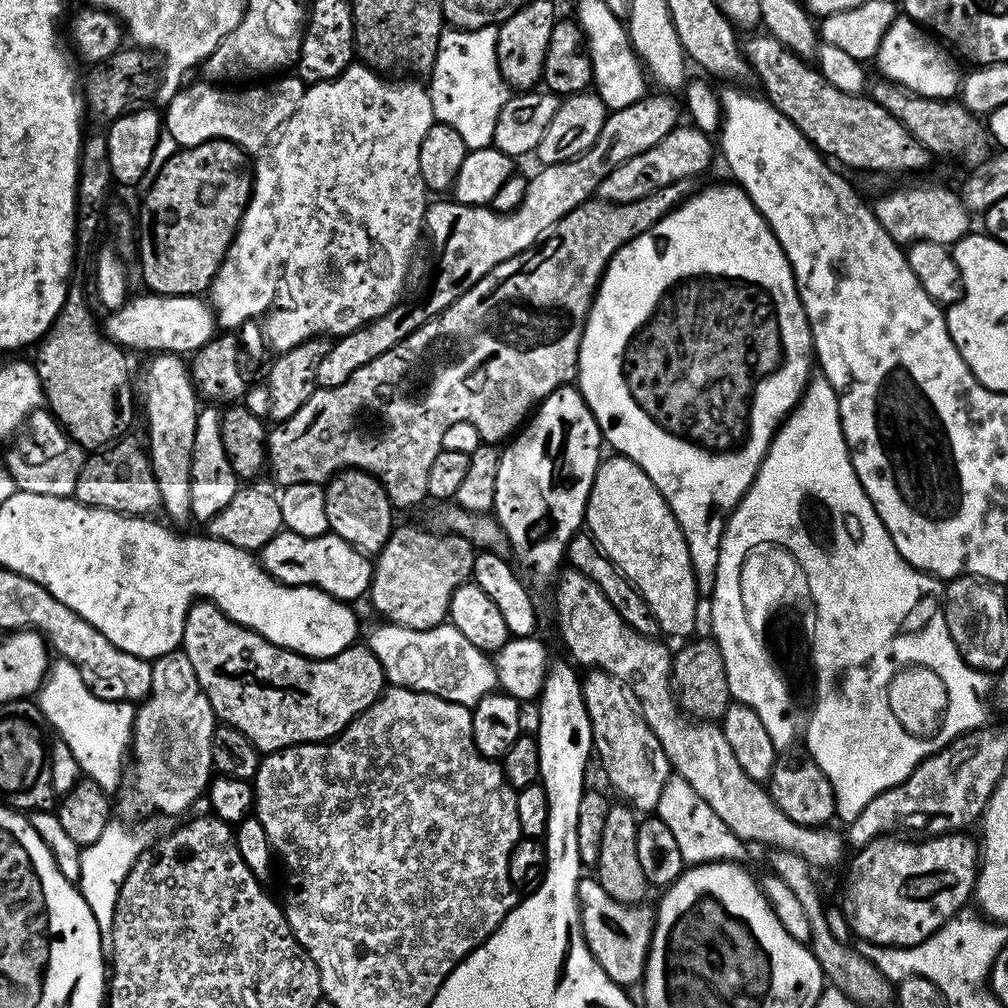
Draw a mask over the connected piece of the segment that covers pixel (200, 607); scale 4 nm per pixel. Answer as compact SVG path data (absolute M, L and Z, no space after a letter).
M197 599L196 603L186 614L186 622L184 623L184 643L182 651L186 654L186 658L190 658L190 666L194 666L194 674L198 674L198 686L202 686L202 690L206 694L206 698L210 698L210 706L214 710L217 721L223 722L242 730L242 734L246 734L246 738L250 738L250 742L262 754L270 752L281 752L283 748L289 748L295 744L315 744L325 740L331 740L338 735L358 714L366 711L386 687L385 676L382 666L379 664L378 658L373 654L371 649L363 643L353 643L347 648L339 649L333 656L325 660L313 660L311 656L300 656L297 652L291 652L285 648L274 646L266 638L262 638L262 634L258 634L249 628L243 628L241 624L236 624L226 614L222 614L222 610L218 610L218 606L214 606L208 600Z

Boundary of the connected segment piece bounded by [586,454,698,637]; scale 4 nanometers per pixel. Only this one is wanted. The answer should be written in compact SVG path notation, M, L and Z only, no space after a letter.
M625 456L609 457L597 467L596 480L590 486L592 501L586 504L587 527L604 553L636 585L642 598L650 602L661 633L691 637L696 628L698 593L686 538L666 498L647 474Z

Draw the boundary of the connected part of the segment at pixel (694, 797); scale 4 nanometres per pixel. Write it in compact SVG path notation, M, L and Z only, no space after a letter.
M674 776L665 784L659 798L655 813L670 827L670 832L677 841L679 853L687 865L702 866L722 862L730 858L732 862L740 862L745 854L747 843L737 838L733 831L726 826L718 814L702 798L685 779Z

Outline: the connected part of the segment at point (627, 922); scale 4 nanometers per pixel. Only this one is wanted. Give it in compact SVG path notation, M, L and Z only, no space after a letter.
M592 874L581 875L576 901L580 903L580 929L584 941L598 966L602 966L616 984L639 985L644 979L644 967L652 945L653 909L644 904L623 904L610 898Z

